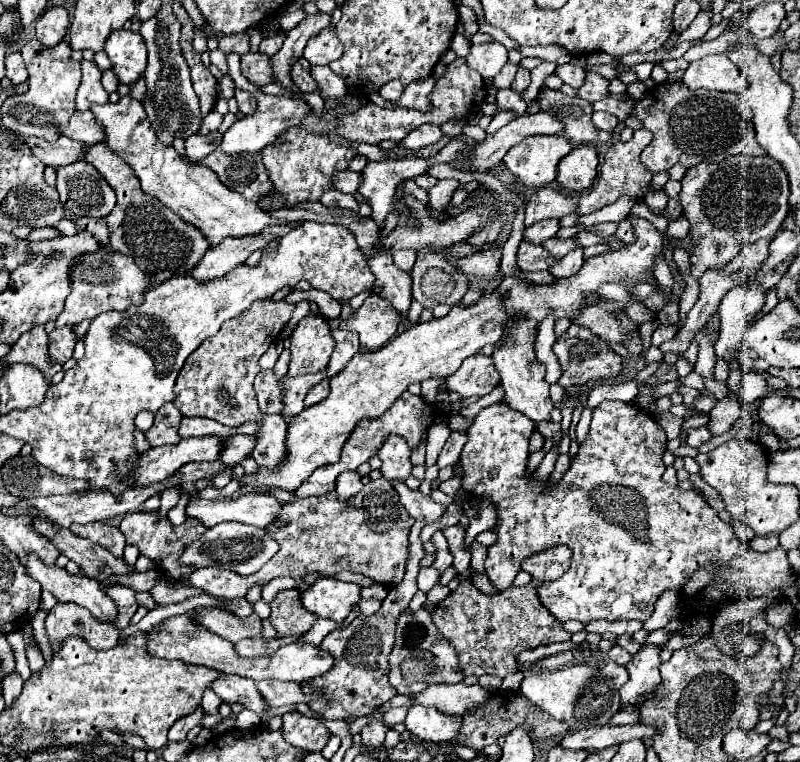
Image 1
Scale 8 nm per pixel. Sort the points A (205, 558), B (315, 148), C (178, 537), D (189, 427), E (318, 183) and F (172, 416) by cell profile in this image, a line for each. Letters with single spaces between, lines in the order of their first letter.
A
B E
C
D
F

